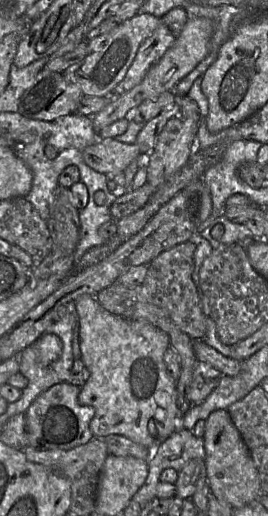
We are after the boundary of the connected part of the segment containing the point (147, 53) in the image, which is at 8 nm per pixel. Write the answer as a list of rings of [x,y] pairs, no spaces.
[[[161,23],[140,45],[134,61],[124,79],[114,88],[110,96],[120,96],[138,85],[150,67],[172,46],[176,37],[167,25]]]

